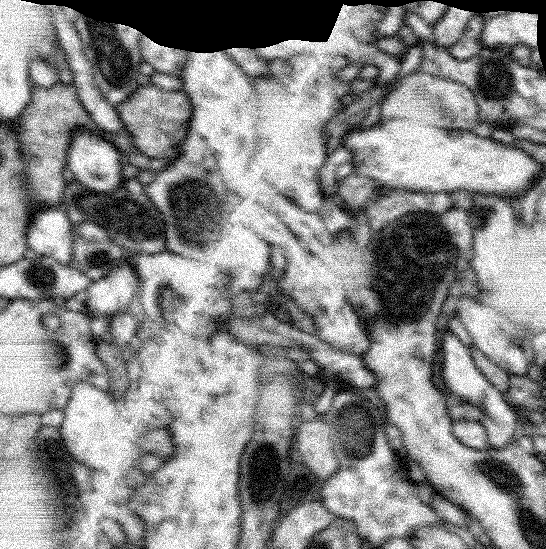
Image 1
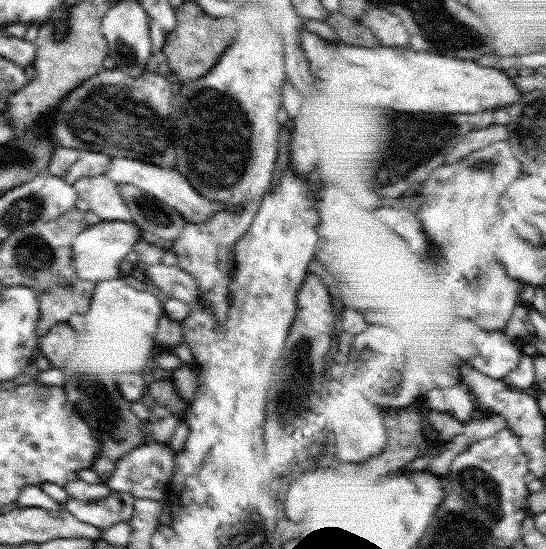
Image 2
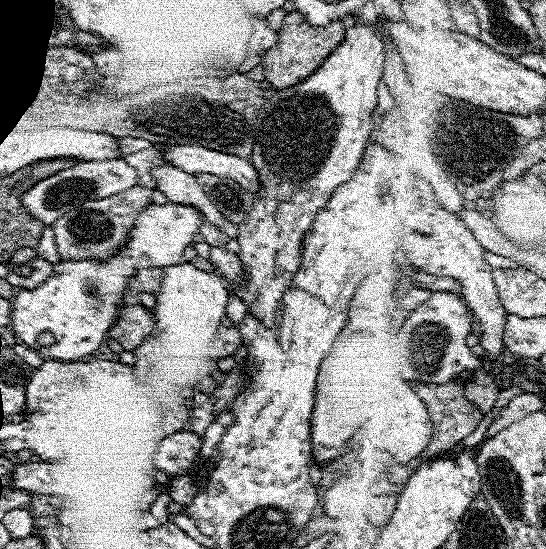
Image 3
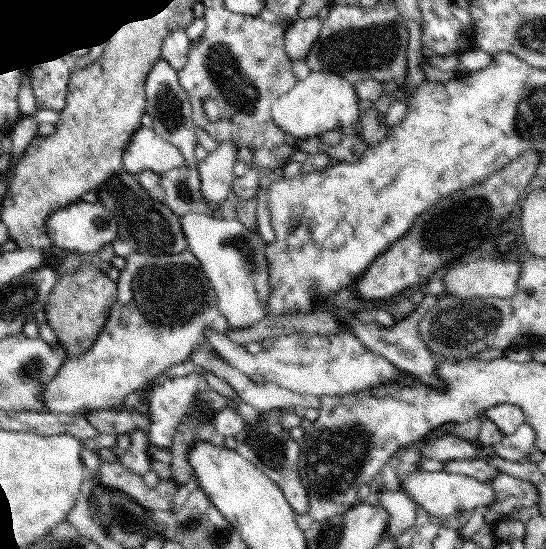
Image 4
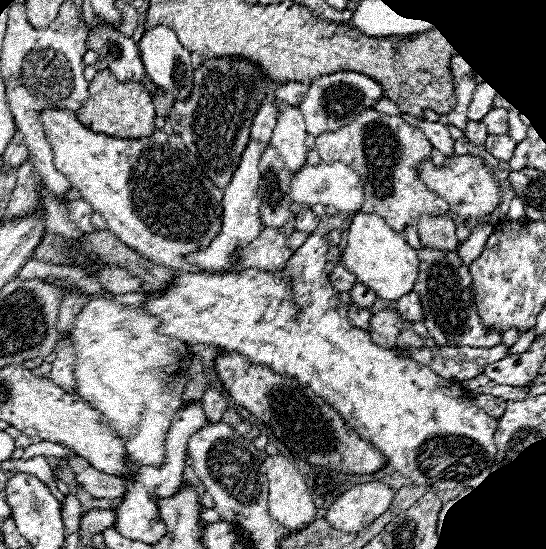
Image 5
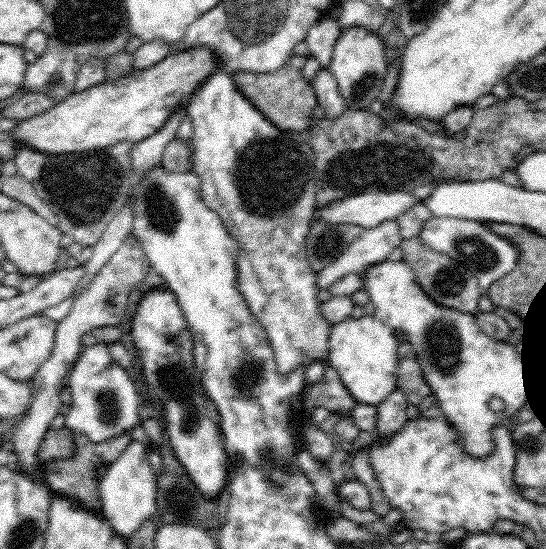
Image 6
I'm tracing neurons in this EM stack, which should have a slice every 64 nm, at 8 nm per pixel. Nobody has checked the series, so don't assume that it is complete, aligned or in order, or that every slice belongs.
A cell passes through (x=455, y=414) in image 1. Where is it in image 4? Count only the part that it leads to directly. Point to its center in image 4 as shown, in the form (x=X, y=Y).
(x=490, y=435)

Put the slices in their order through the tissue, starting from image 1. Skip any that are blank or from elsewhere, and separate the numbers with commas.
1, 4, 5, 2, 3, 6

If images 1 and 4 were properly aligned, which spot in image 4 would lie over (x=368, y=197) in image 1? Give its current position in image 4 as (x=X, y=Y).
(x=266, y=458)

